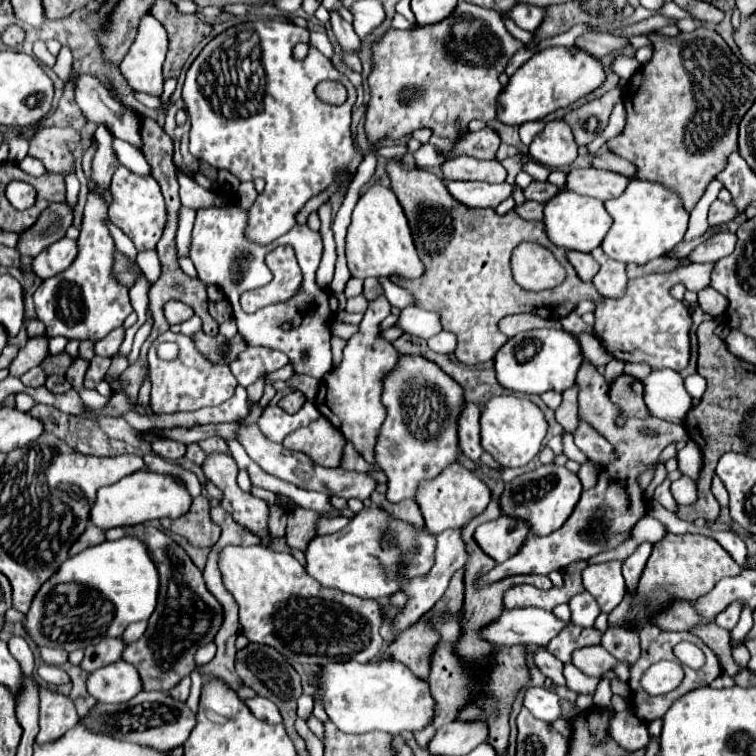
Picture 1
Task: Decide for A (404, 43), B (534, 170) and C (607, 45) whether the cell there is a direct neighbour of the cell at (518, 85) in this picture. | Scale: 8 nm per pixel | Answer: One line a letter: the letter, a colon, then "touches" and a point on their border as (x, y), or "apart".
A: touches (496, 102)
B: apart
C: touches (586, 52)

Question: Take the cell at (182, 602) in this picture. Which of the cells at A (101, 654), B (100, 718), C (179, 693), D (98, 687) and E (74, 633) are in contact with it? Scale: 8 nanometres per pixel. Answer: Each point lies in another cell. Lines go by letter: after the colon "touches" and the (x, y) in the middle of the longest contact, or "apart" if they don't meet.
A: touches (123, 651)
B: touches (156, 690)
C: touches (178, 682)
D: touches (137, 671)
E: touches (152, 561)

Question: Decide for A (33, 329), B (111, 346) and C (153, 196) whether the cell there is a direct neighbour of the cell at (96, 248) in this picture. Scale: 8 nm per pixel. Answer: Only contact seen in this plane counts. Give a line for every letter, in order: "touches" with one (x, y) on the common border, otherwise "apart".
A: touches (42, 325)
B: touches (109, 333)
C: touches (112, 176)

